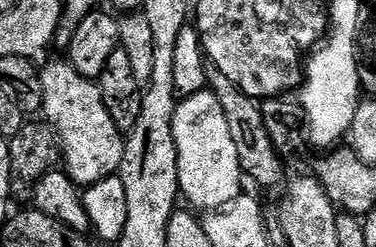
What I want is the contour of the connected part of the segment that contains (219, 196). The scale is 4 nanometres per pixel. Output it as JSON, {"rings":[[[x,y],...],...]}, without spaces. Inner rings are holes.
{"rings":[[[210,89],[184,98],[176,105],[173,140],[177,144],[179,192],[196,206],[196,211],[222,210],[236,196],[244,193],[245,175],[237,160],[237,148],[233,144],[229,124],[225,121],[225,112]]]}

